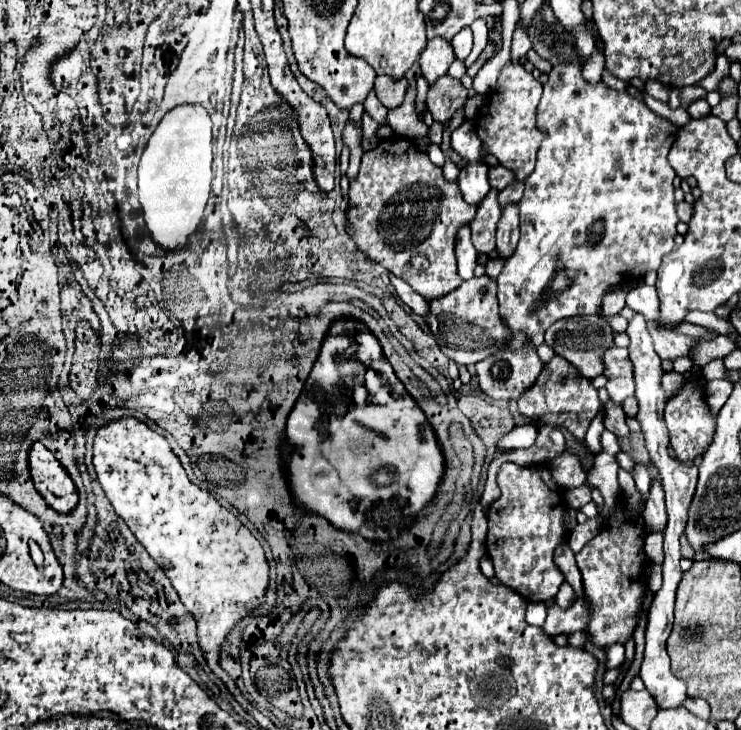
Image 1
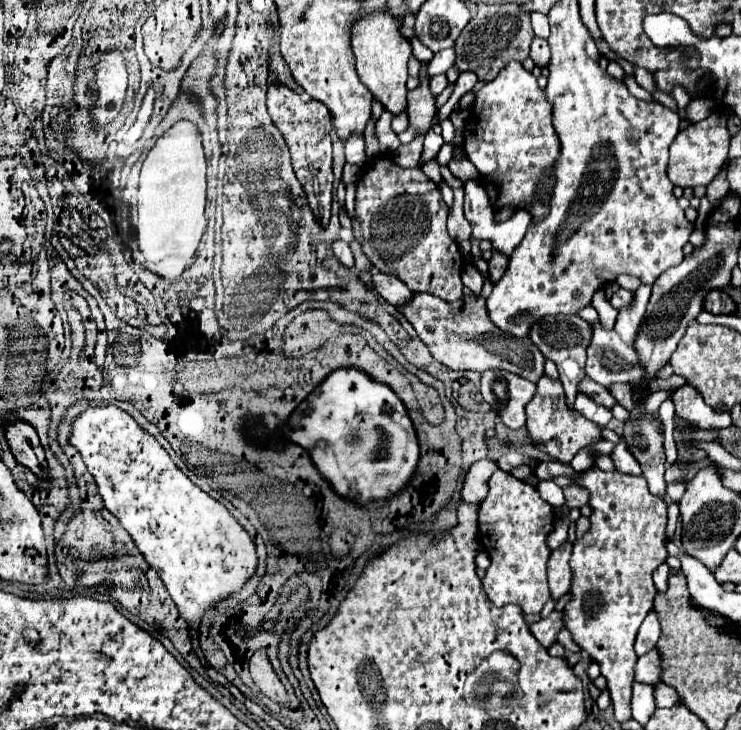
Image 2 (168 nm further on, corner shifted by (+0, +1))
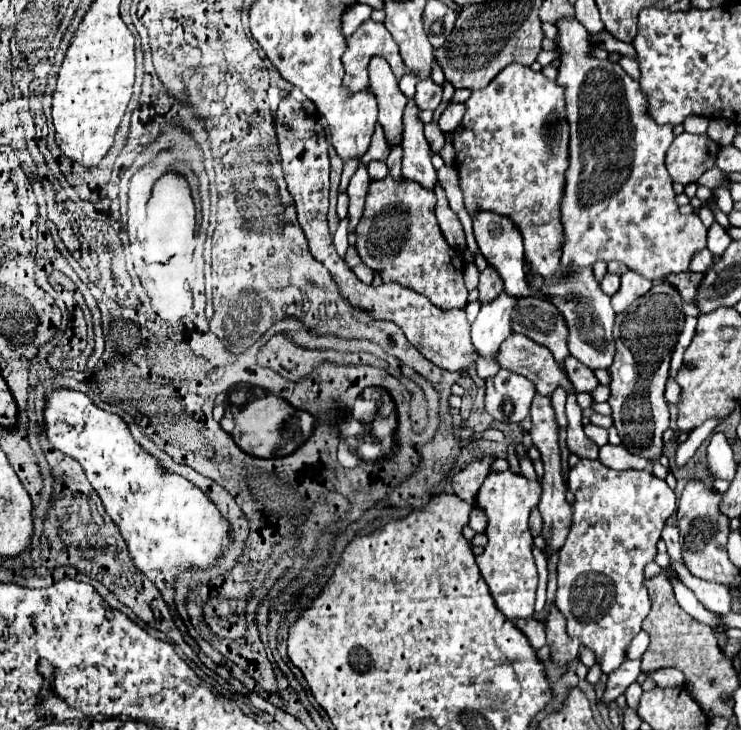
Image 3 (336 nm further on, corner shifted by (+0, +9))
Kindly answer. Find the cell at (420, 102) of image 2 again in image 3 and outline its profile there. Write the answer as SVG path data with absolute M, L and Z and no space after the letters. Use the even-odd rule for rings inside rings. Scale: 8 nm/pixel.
M411 97L405 115L403 115L403 177L419 181L423 187L433 189L437 175L431 163L429 143L423 133L423 121L419 119L421 109L417 109L415 99Z

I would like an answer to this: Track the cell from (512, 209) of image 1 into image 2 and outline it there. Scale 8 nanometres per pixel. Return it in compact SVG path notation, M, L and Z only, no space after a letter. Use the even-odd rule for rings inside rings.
M493 253L491 261L489 261L489 273L487 273L487 277L489 277L489 281L491 281L493 285L503 277L503 273L505 273L505 269L507 269L507 263L509 263L507 257L501 257L499 253Z

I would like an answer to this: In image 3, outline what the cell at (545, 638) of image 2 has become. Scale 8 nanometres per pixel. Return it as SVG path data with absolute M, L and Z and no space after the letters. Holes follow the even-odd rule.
M527 617L527 619L521 619L521 621L515 621L515 625L527 635L529 643L535 647L535 649L541 649L545 645L545 623L535 619L535 617Z

